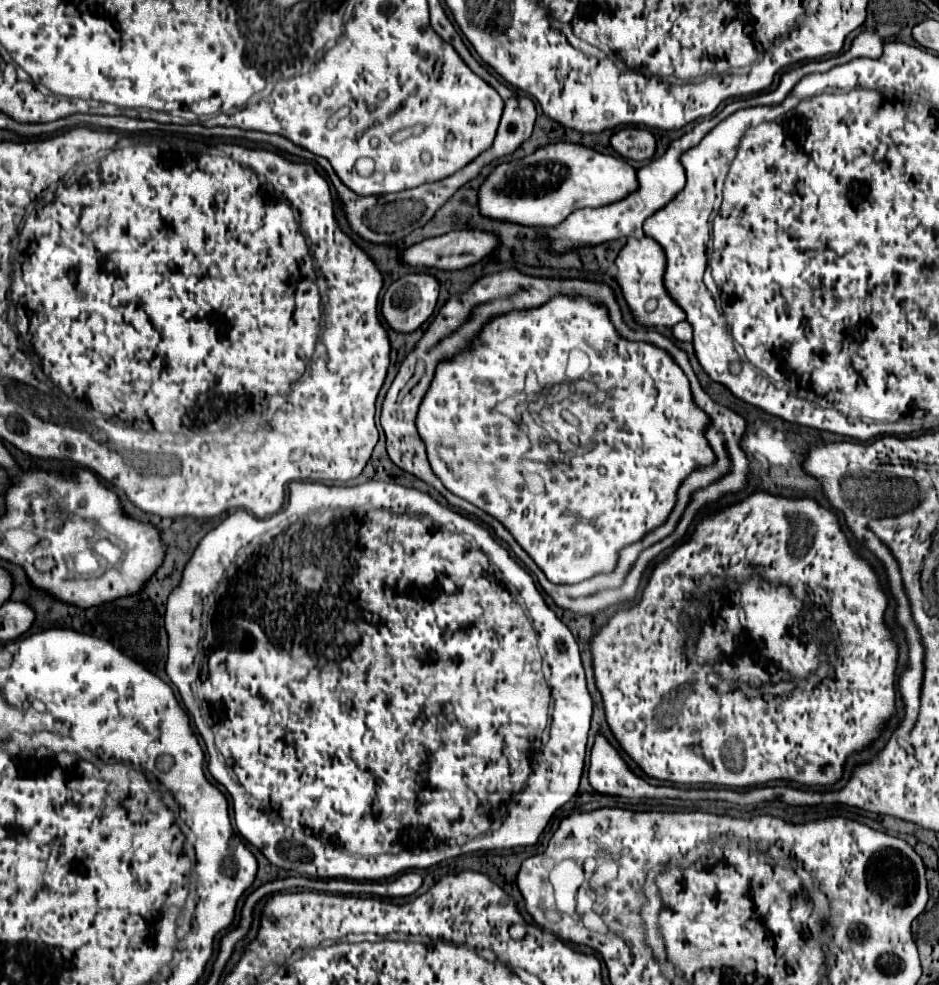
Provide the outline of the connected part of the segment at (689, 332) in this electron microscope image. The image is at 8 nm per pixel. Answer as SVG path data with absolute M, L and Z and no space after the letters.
M687 320L679 322L679 324L673 328L673 336L675 336L677 340L681 340L681 342L691 342L691 338L693 338L693 326L691 326Z

